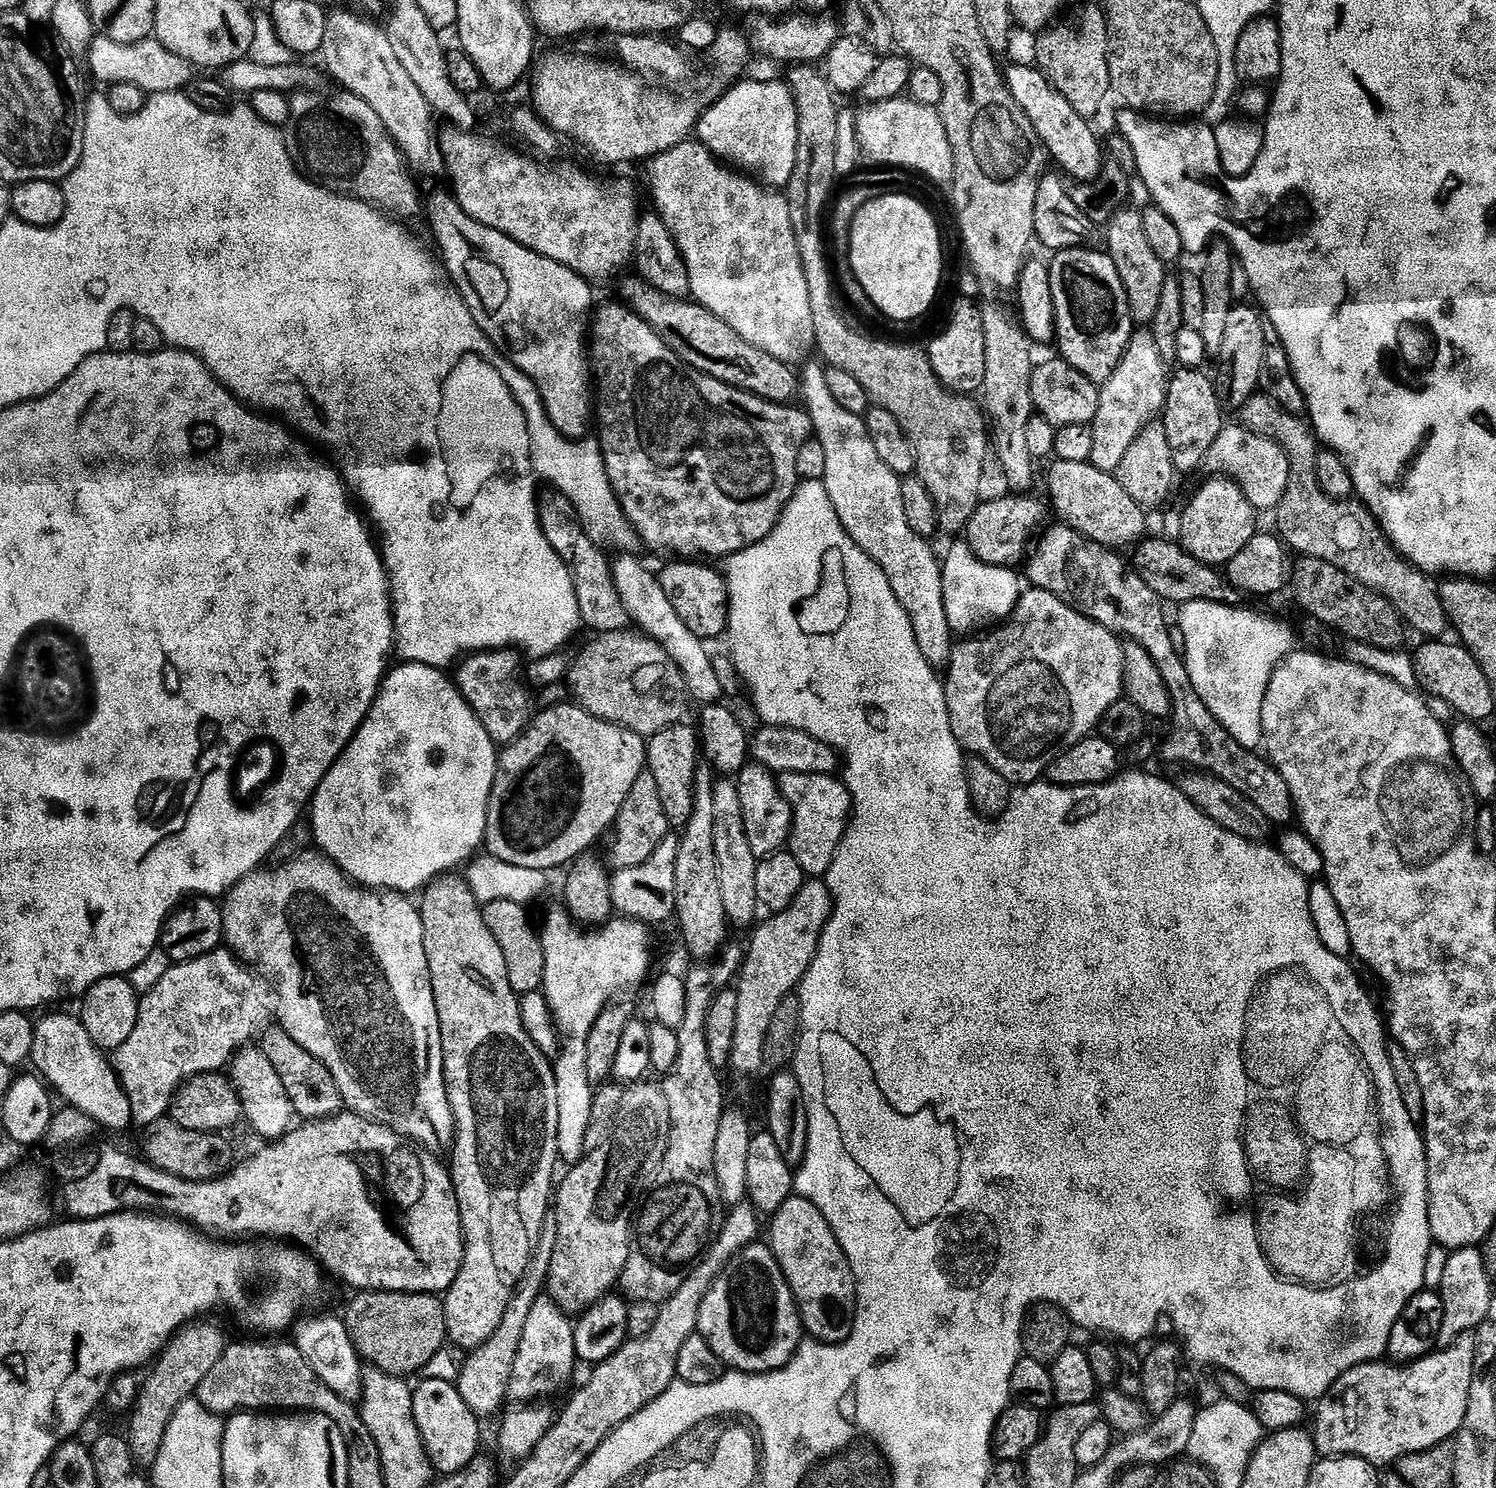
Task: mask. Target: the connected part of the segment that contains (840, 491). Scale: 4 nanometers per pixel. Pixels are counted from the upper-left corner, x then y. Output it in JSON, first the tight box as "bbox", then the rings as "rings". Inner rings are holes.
{"bbox":[801,366,954,670],"rings":[[[810,366],[802,374],[801,397],[804,401],[816,440],[820,442],[824,452],[824,473],[822,479],[826,486],[827,494],[834,504],[835,512],[842,522],[852,541],[867,554],[886,574],[894,594],[900,605],[906,610],[910,622],[914,626],[914,638],[918,642],[918,650],[930,662],[933,668],[940,670],[947,665],[952,656],[954,647],[954,633],[947,622],[946,610],[943,606],[943,574],[941,572],[941,561],[936,558],[932,545],[927,539],[922,538],[912,531],[906,519],[904,501],[902,500],[902,480],[896,476],[886,462],[878,455],[874,442],[870,439],[869,431],[866,430],[863,417],[850,414],[843,410],[838,402],[830,395],[827,389],[825,369],[821,366]]]}

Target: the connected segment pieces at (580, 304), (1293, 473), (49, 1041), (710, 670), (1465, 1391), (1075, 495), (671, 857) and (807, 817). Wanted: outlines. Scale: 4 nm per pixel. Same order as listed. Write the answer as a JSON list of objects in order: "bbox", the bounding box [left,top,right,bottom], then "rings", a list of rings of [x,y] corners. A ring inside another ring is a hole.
[{"bbox":[422,187,594,440],"rings":[[[447,187],[444,188],[429,196],[427,194],[422,212],[428,215],[432,236],[440,247],[438,256],[449,281],[460,291],[460,297],[466,302],[474,322],[478,322],[480,329],[492,339],[513,366],[534,381],[552,425],[570,440],[585,439],[589,435],[588,411],[594,408],[590,356],[586,351],[586,333],[594,308],[593,285],[574,270],[514,242],[514,238],[490,226],[482,226],[482,222],[470,218],[470,214],[462,210],[455,195]]]},{"bbox":[1238,394,1450,638],"rings":[[[1263,394],[1250,397],[1238,413],[1238,420],[1246,430],[1278,445],[1290,462],[1286,494],[1282,494],[1282,502],[1274,509],[1275,531],[1279,539],[1291,551],[1293,548],[1293,553],[1322,558],[1322,562],[1338,566],[1338,570],[1350,574],[1350,578],[1362,582],[1373,592],[1379,592],[1394,605],[1396,613],[1411,631],[1413,628],[1421,632],[1424,638],[1443,637],[1450,625],[1448,615],[1442,610],[1437,581],[1432,581],[1435,579],[1408,563],[1396,551],[1379,522],[1359,499],[1331,500],[1322,494],[1316,473],[1318,441],[1311,427],[1301,417],[1286,414],[1278,402]]]},{"bbox":[31,1015,133,1128],"rings":[[[75,1015],[44,1016],[35,1021],[34,1050],[31,1063],[36,1064],[35,1071],[50,1085],[51,1091],[64,1099],[65,1105],[75,1108],[88,1116],[89,1121],[102,1124],[106,1128],[124,1128],[133,1123],[132,1107],[129,1106],[128,1096],[119,1087],[115,1071],[110,1060],[90,1042],[90,1034],[86,1034],[86,1026]]]},{"bbox":[613,558,724,705],"rings":[[[632,558],[616,560],[613,565],[615,586],[618,588],[619,597],[626,606],[629,619],[639,628],[639,631],[658,642],[666,654],[671,658],[683,676],[687,695],[700,702],[699,705],[715,705],[724,696],[718,674],[714,671],[712,658],[708,657],[702,647],[702,640],[687,629],[686,624],[675,613],[674,606],[667,601],[666,594],[654,572],[644,568],[643,564]]]},{"bbox":[1315,1334,1476,1466],"rings":[[[1472,1334],[1459,1336],[1449,1348],[1433,1351],[1407,1366],[1369,1362],[1342,1374],[1315,1405],[1317,1453],[1324,1458],[1353,1456],[1377,1466],[1392,1466],[1406,1455],[1449,1443],[1466,1418],[1476,1341]]]},{"bbox":[1048,458,1145,550],"rings":[[[1056,458],[1048,465],[1048,496],[1059,523],[1068,524],[1078,530],[1078,534],[1113,550],[1131,549],[1145,539],[1145,509],[1122,490],[1113,473],[1098,470],[1089,461],[1070,462]]]},{"bbox":[611,832,679,926],"rings":[[[670,832],[642,866],[620,868],[613,873],[611,877],[612,898],[614,909],[619,915],[625,916],[627,919],[640,920],[649,926],[673,919],[677,898],[675,871],[678,844],[679,835]]]},{"bbox":[778,772,852,877],"rings":[[[785,772],[779,773],[778,783],[780,793],[792,807],[792,834],[788,837],[787,851],[798,860],[805,877],[827,877],[852,818],[852,795],[848,785],[836,776]]]}]

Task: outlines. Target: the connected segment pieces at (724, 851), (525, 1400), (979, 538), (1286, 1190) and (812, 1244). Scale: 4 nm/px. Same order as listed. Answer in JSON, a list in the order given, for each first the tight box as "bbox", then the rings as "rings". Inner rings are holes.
[{"bbox":[713,779,760,929],"rings":[[[721,779],[713,785],[715,857],[718,860],[719,882],[721,882],[722,904],[729,923],[736,929],[748,927],[760,910],[756,894],[756,872],[758,857],[753,854],[746,838],[745,818],[742,817],[741,798],[733,781]]]},{"bbox":[507,1294,578,1406],"rings":[[[544,1294],[534,1302],[526,1328],[523,1331],[521,1346],[514,1358],[513,1374],[509,1380],[507,1399],[517,1400],[520,1406],[536,1402],[539,1396],[552,1396],[560,1392],[572,1380],[572,1371],[578,1367],[575,1352],[574,1324],[560,1311],[552,1297]]]},{"bbox":[966,494,1044,568],"rings":[[[1022,494],[1007,495],[1000,496],[997,500],[985,499],[981,502],[974,510],[966,529],[966,543],[973,554],[982,563],[1004,568],[1016,566],[1020,559],[1020,563],[1025,559],[1026,549],[1033,539],[1032,531],[1036,527],[1037,529],[1041,527],[1040,519],[1044,516],[1044,508],[1038,501],[1028,500],[1032,498]],[[1024,547],[1026,547],[1025,552]]]},{"bbox":[1249,1134,1386,1294],"rings":[[[1362,1134],[1354,1140],[1348,1152],[1330,1150],[1330,1146],[1314,1146],[1306,1154],[1304,1171],[1294,1186],[1272,1186],[1258,1180],[1252,1185],[1249,1199],[1249,1213],[1256,1219],[1256,1233],[1260,1249],[1264,1251],[1264,1265],[1270,1270],[1279,1272],[1281,1278],[1287,1275],[1296,1276],[1298,1282],[1284,1284],[1284,1290],[1297,1288],[1301,1294],[1317,1291],[1319,1284],[1327,1282],[1343,1267],[1348,1244],[1354,1240],[1352,1227],[1356,1219],[1379,1198],[1386,1186],[1386,1161],[1384,1147],[1380,1145],[1379,1135]]]},{"bbox":[766,1194,856,1344],"rings":[[[795,1194],[782,1202],[779,1210],[771,1213],[770,1220],[772,1225],[769,1228],[767,1225],[766,1240],[790,1286],[792,1297],[796,1299],[796,1309],[800,1311],[803,1331],[807,1335],[809,1332],[812,1335],[809,1337],[821,1344],[844,1344],[850,1338],[856,1321],[856,1279],[838,1238],[834,1238],[834,1230],[830,1230],[830,1222],[822,1218],[822,1210],[818,1210],[814,1202]]]}]

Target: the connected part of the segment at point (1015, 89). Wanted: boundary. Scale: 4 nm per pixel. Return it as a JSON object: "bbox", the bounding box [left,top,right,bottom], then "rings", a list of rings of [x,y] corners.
{"bbox":[1006,64,1104,182],"rings":[[[1016,64],[1012,69],[1007,69],[1006,83],[1012,92],[1014,102],[1022,106],[1026,118],[1034,126],[1034,130],[1040,135],[1040,141],[1044,143],[1047,155],[1052,156],[1065,168],[1063,171],[1069,177],[1073,176],[1076,182],[1093,182],[1099,179],[1103,172],[1104,158],[1100,144],[1090,127],[1089,121],[1083,120],[1076,113],[1074,106],[1050,86],[1050,82],[1044,77],[1039,68],[1024,64]]]}

